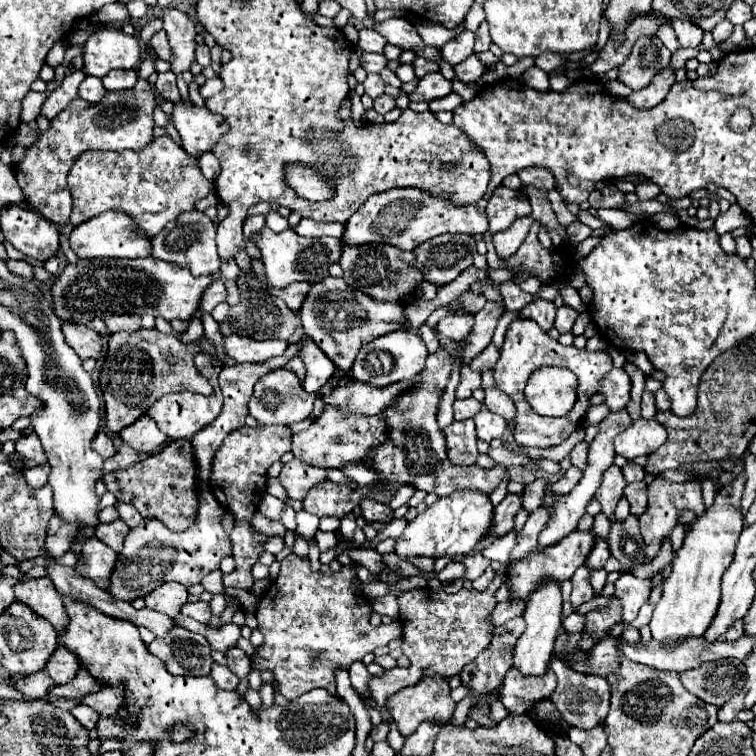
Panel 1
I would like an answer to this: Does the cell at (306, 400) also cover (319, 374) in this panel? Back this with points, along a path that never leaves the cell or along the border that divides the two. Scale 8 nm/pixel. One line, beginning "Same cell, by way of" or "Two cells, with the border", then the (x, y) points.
Two cells, with the border (302, 383), (302, 386), (304, 387), (304, 390), (306, 390), (306, 392), (319, 393), (319, 391), (333, 378), (335, 371), (337, 371)

